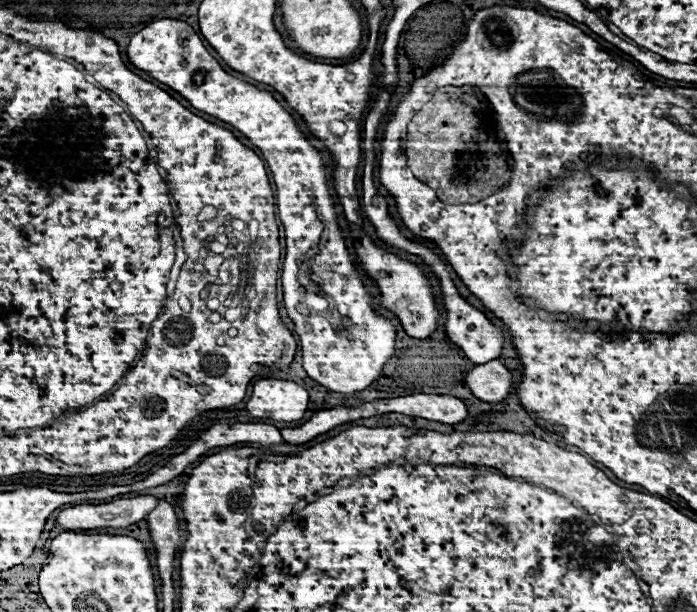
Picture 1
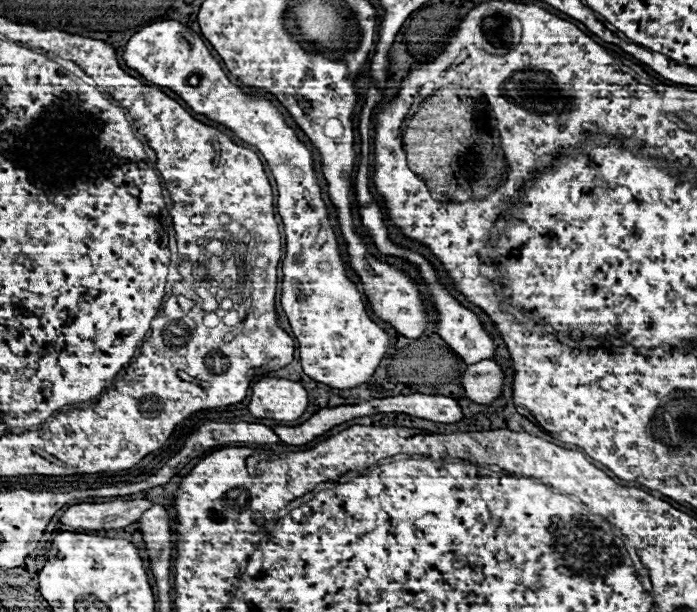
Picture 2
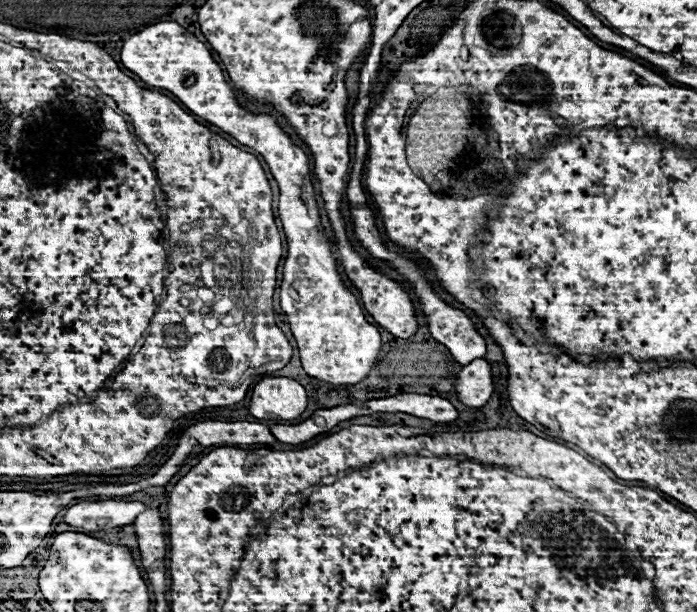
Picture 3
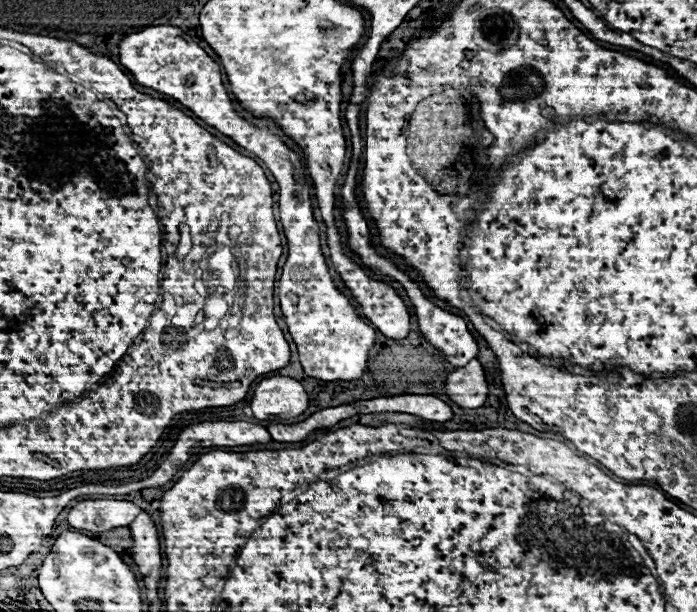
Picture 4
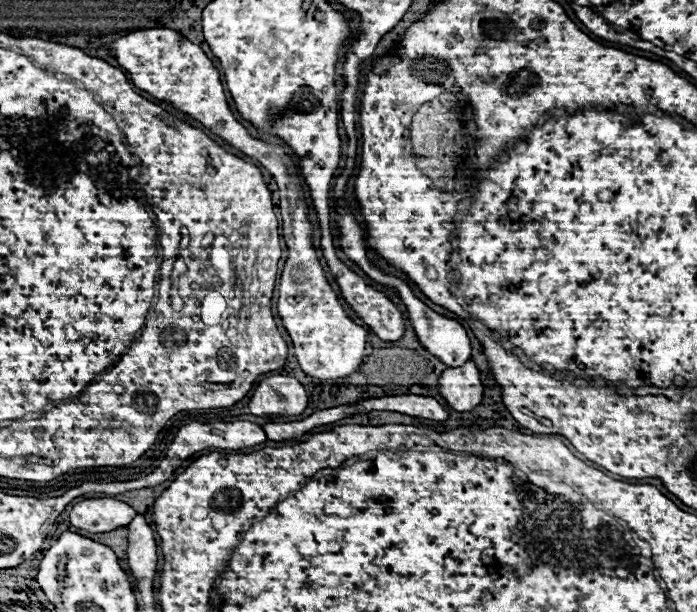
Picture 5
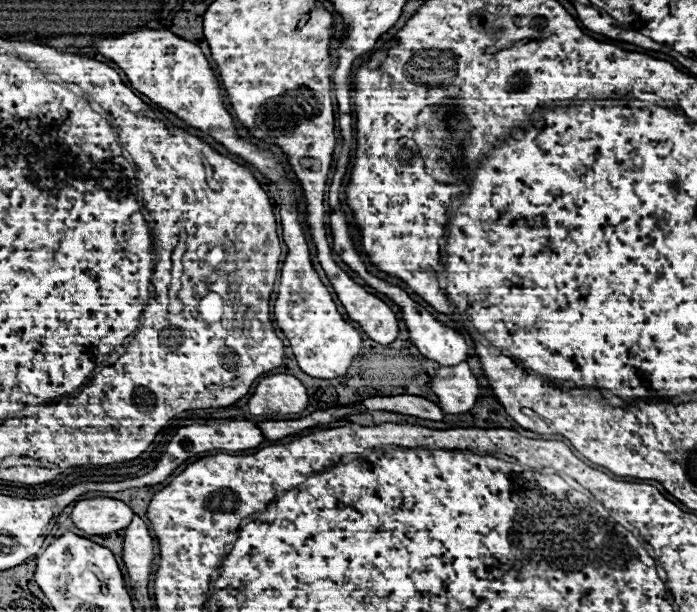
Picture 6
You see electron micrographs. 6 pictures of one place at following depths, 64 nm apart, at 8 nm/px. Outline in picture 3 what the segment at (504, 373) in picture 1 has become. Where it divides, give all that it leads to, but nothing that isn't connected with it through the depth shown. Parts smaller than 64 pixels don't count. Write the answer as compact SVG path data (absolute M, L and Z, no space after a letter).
M480 358L466 364L460 370L454 386L458 392L458 400L462 404L472 406L472 408L484 406L494 394L494 378L492 378L490 362Z

